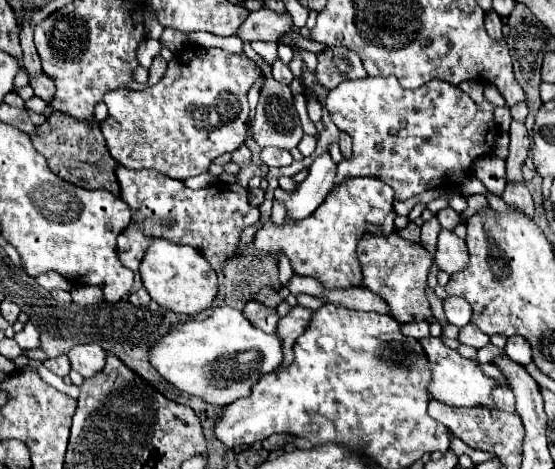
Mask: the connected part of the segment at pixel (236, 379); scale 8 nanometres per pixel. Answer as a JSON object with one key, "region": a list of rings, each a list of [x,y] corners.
{"region":[[[219,306],[205,320],[177,324],[151,348],[149,360],[159,374],[179,390],[199,396],[213,406],[227,406],[247,396],[263,374],[281,366],[283,342],[277,334],[267,334],[251,326],[241,310]]]}

